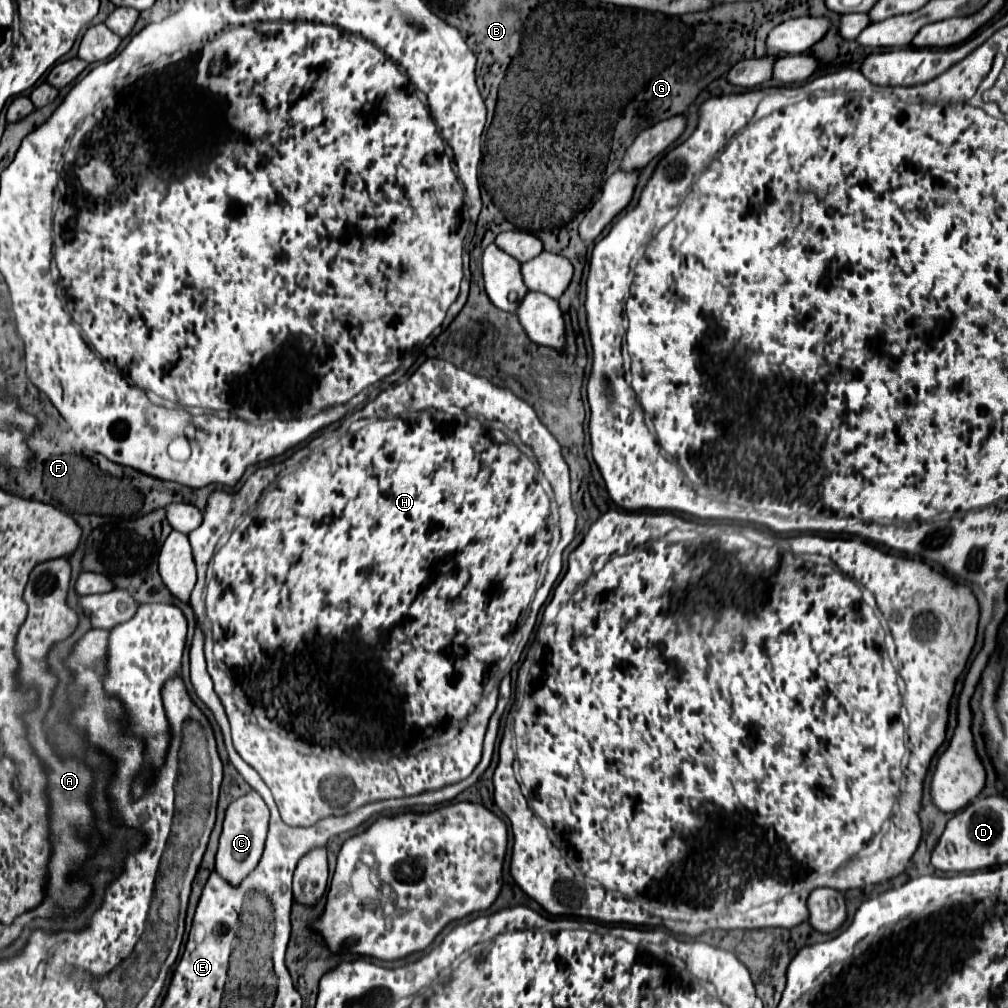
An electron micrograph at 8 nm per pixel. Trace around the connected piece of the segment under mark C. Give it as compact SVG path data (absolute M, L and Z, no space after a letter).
M249 792L243 798L237 798L225 814L223 832L219 838L219 850L217 850L217 864L215 870L219 876L223 876L231 886L239 886L239 882L255 870L259 864L259 858L263 854L263 842L267 834L267 822L269 822L269 808L263 802L263 798L257 792Z

